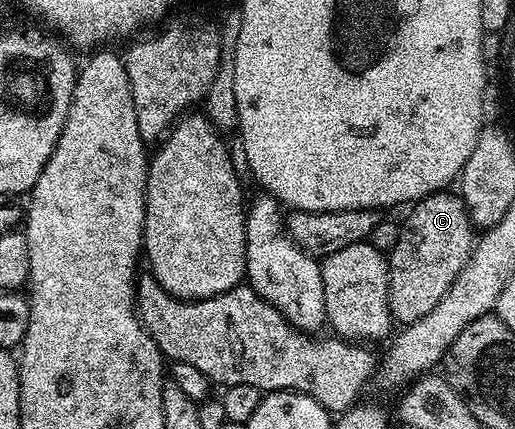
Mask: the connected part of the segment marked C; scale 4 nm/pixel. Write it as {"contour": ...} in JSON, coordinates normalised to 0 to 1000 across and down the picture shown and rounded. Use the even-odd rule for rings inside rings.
{"contour":[[[876,445],[843,450],[827,459],[823,469],[808,469],[798,492],[790,517],[786,513],[781,517],[775,555],[759,578],[751,622],[755,716],[761,741],[777,760],[800,758],[806,748],[817,746],[825,734],[833,734],[833,725],[841,725],[841,716],[849,716],[849,706],[856,706],[864,678],[872,678],[872,669],[880,669],[880,650],[887,650],[887,641],[895,641],[926,559],[924,545],[918,541],[915,506],[907,497],[907,476],[901,473],[897,457],[883,452],[882,459]]]}

